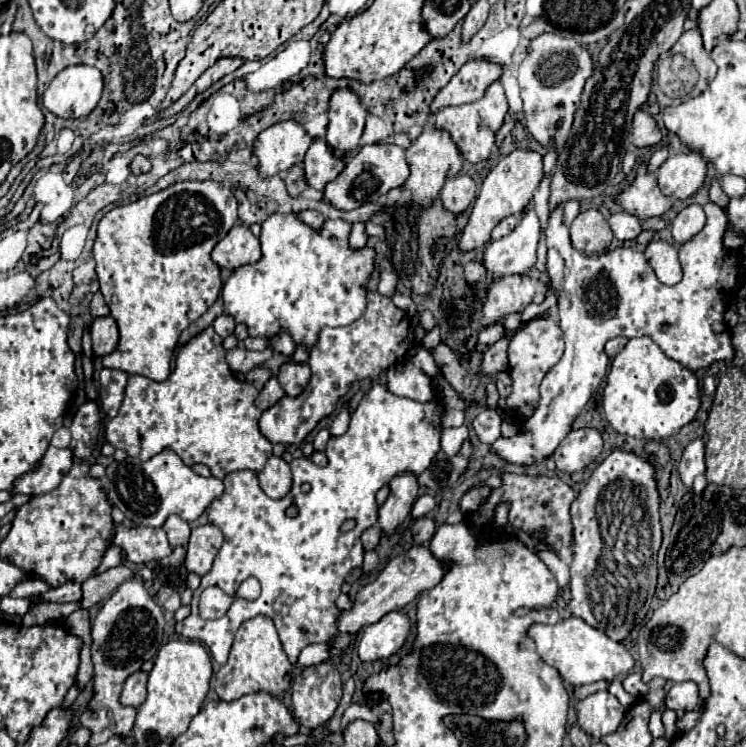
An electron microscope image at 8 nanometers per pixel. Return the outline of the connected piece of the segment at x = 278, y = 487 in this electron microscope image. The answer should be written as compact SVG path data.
M269 457L263 471L259 471L259 485L271 499L281 499L291 489L291 469L281 457Z

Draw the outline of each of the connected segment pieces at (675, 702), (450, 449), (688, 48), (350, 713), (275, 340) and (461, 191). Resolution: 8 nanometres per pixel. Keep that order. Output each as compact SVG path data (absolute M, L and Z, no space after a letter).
M685 681L685 683L675 683L667 695L665 695L665 707L673 709L673 711L697 711L701 709L703 701L697 693L697 685L693 681Z
M451 427L451 429L443 429L441 431L441 451L447 455L457 455L457 451L461 449L461 445L469 439L467 427Z
M691 29L691 31L685 31L679 41L671 47L673 53L681 53L685 55L687 59L693 61L693 65L697 67L699 71L699 81L697 81L697 87L693 89L693 95L700 95L703 89L709 85L709 81L715 77L717 73L717 65L713 63L713 59L709 57L709 51L705 51L703 47L703 39L701 39L701 31L699 29Z
M351 703L351 705L345 709L343 717L341 717L341 727L345 727L347 723L351 723L351 721L355 721L355 719L371 721L371 719L373 719L373 711L367 709L367 707L361 707L361 705L357 705L357 703Z
M279 331L277 335L273 335L273 337L269 339L269 343L271 343L273 351L279 351L279 353L283 353L283 355L287 355L287 357L291 357L293 351L295 351L293 337L291 337L287 331Z
M457 175L445 181L443 189L439 191L439 199L443 201L445 209L457 215L471 205L471 201L475 199L475 191L477 191L477 185L469 175Z

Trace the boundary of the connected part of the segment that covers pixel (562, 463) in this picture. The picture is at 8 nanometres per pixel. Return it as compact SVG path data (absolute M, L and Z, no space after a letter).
M597 429L571 431L555 451L557 471L577 473L589 463L593 463L603 449L603 439Z

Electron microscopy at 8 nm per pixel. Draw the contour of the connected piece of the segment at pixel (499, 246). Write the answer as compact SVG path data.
M525 209L519 225L499 241L491 241L483 253L483 265L487 269L487 279L497 281L503 275L519 273L535 265L535 251L541 237L541 225L533 209Z

